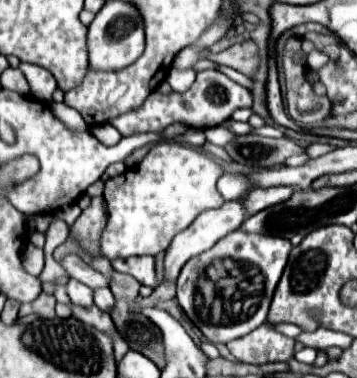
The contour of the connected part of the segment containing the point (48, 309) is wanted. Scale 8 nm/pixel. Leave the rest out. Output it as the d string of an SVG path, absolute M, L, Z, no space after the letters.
M40 293L38 299L34 299L32 303L26 303L26 305L20 307L20 317L36 313L36 315L40 315L44 319L54 319L56 317L54 315L54 305L56 305L56 299L54 297L46 295L46 293Z

